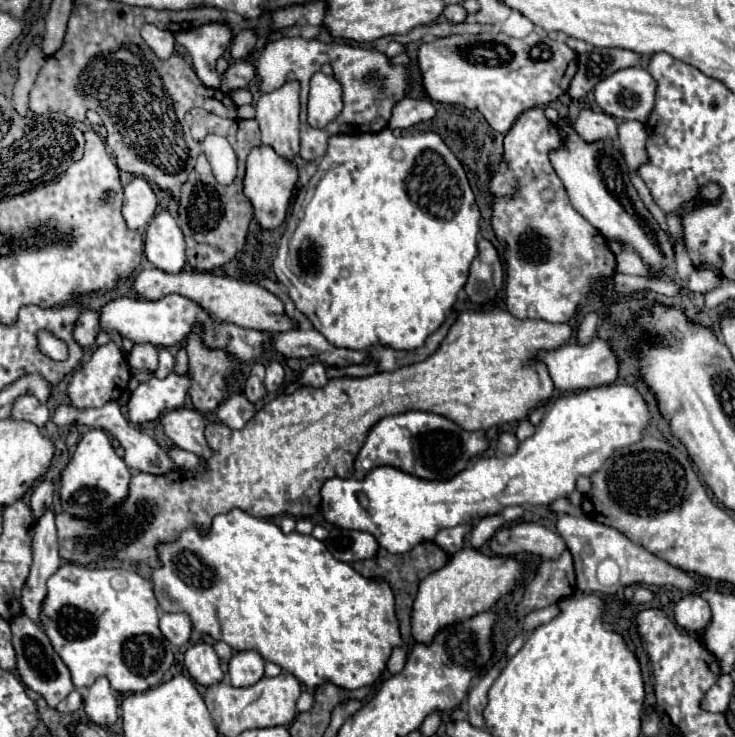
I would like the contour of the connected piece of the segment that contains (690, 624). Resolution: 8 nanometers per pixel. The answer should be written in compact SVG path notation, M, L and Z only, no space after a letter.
M685 595L679 603L675 603L673 613L675 613L677 627L689 633L701 633L711 621L709 603L705 603L705 599L697 595Z

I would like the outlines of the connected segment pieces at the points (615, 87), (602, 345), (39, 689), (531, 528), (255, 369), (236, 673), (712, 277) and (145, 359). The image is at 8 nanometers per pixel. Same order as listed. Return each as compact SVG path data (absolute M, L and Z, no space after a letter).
M627 67L609 75L601 83L597 83L593 95L595 95L595 103L601 107L603 113L621 121L635 119L635 121L645 123L649 113L655 107L655 91L657 91L657 81L649 75L649 71L641 67Z
M593 337L587 345L579 343L567 343L555 351L545 351L539 355L539 359L547 365L549 375L555 383L555 391L579 391L579 389L589 389L589 387L599 387L607 383L615 383L619 375L619 359L613 353L609 341Z
M19 613L11 619L11 631L13 631L13 647L17 653L17 671L21 673L25 685L35 693L41 693L49 707L55 707L75 689L69 679L69 669L65 667L61 657L53 651L45 631L41 631L41 627L33 623L25 613Z
M521 523L509 529L499 529L491 539L491 549L497 555L515 555L521 551L541 555L547 561L559 559L565 551L563 539L537 523Z
M257 361L255 365L251 365L251 369L247 373L247 379L245 379L245 387L243 387L243 395L251 403L261 403L267 397L263 379L265 379L265 365Z
M239 651L229 661L229 679L233 687L249 687L263 677L265 659L257 651Z
M697 269L691 277L689 277L689 283L687 287L695 293L707 293L711 289L715 289L719 283L719 277L713 273L713 271L707 271L707 269Z
M139 344L134 346L132 354L127 357L127 362L133 375L137 375L137 371L143 369L155 369L157 367L157 357L159 357L159 349L151 344Z

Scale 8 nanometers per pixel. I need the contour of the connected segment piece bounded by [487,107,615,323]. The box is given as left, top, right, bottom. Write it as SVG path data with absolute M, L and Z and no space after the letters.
M541 107L523 111L509 133L503 139L503 163L505 169L497 171L489 177L487 189L493 197L491 201L491 227L503 245L507 257L507 311L517 319L545 319L549 323L567 323L577 313L577 305L589 297L599 293L599 285L603 281L611 281L615 275L615 255L605 241L605 237L595 231L589 221L579 215L567 191L551 167L549 153L563 145L561 131L557 123L549 121Z

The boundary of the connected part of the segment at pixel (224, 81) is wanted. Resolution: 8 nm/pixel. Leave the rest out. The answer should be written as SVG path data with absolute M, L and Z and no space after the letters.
M237 61L233 63L227 73L221 77L221 89L223 91L235 91L241 87L249 87L257 83L257 69L251 61Z

